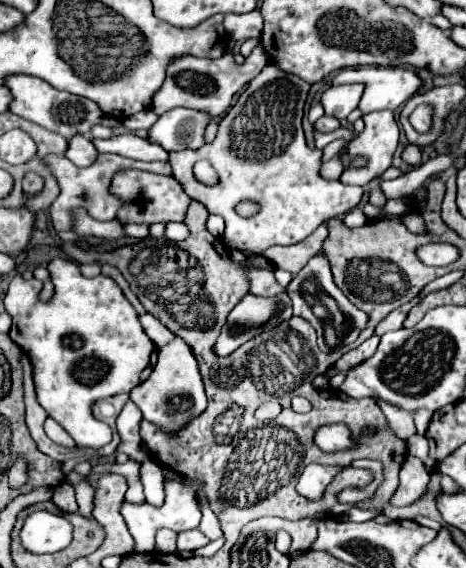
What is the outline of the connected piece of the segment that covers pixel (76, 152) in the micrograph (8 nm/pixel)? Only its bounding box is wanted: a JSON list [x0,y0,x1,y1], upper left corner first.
[65,135,97,167]

